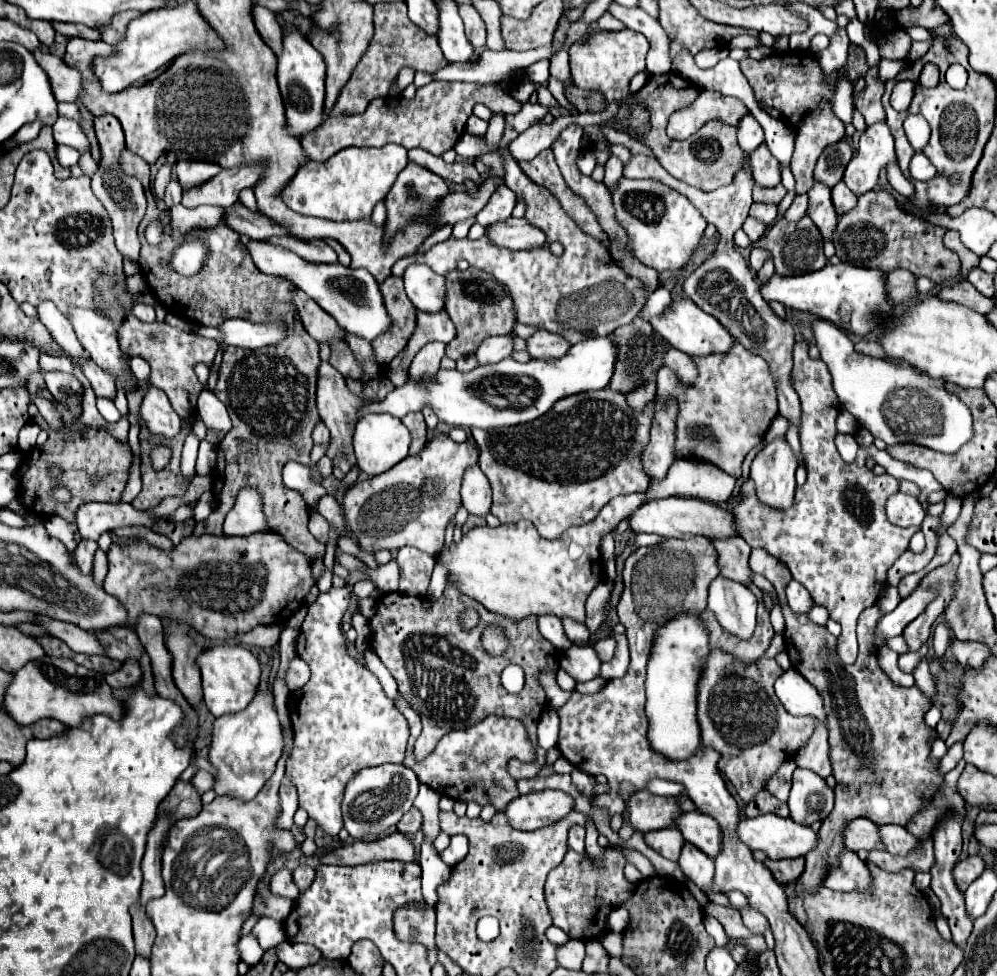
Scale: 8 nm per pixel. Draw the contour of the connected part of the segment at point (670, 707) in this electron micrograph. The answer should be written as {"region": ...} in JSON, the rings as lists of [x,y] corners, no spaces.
{"region":[[[679,616],[657,630],[653,652],[647,664],[647,716],[649,716],[649,742],[653,750],[671,760],[685,760],[701,742],[697,722],[697,682],[701,668],[709,656],[707,630],[697,616]]]}

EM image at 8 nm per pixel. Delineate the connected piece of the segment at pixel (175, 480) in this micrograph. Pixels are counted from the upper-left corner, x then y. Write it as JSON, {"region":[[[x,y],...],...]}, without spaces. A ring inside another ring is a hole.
{"region":[[[183,420],[181,434],[177,434],[177,438],[169,440],[161,435],[153,434],[149,440],[141,440],[141,480],[143,480],[143,488],[141,488],[139,496],[131,502],[133,508],[147,510],[147,508],[157,506],[166,497],[183,497],[185,495],[187,486],[185,486],[183,476],[179,472],[179,462],[187,432],[189,432],[189,424],[185,426],[185,420]],[[157,445],[168,446],[172,451],[169,466],[161,472],[151,468],[151,448]]]}

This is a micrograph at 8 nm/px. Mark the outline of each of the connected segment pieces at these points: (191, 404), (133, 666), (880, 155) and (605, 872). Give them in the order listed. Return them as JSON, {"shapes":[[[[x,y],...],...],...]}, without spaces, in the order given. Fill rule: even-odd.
{"shapes":[[[[129,316],[123,326],[117,332],[119,336],[119,344],[121,350],[125,350],[129,356],[141,356],[145,358],[151,367],[151,377],[148,381],[153,386],[157,386],[159,390],[163,390],[167,394],[173,410],[181,416],[181,418],[189,418],[195,410],[197,398],[203,390],[203,384],[197,380],[193,366],[197,362],[205,362],[211,364],[215,354],[217,354],[217,340],[211,338],[203,338],[195,332],[183,332],[179,328],[169,326],[167,322],[141,322],[135,316]]],[[[127,660],[121,670],[113,672],[113,674],[105,674],[105,680],[111,688],[127,688],[127,686],[133,686],[135,682],[141,680],[141,668],[137,662]]],[[[877,122],[861,134],[859,152],[845,168],[843,182],[857,194],[865,194],[875,188],[879,170],[895,160],[893,134],[887,122]]],[[[607,848],[603,856],[603,868],[597,872],[595,862],[587,854],[567,850],[563,862],[547,876],[545,902],[553,918],[553,926],[565,930],[571,938],[595,940],[607,930],[607,916],[621,902],[629,900],[635,884],[623,876],[625,856],[615,848]]]]}

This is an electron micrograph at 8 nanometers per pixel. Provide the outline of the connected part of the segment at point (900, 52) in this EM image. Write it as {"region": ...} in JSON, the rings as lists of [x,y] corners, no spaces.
{"region":[[[893,30],[887,34],[887,42],[879,48],[881,58],[887,60],[905,60],[911,48],[911,38],[905,30]]]}

